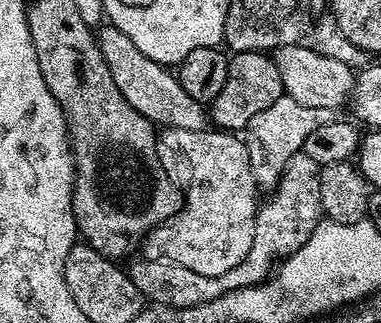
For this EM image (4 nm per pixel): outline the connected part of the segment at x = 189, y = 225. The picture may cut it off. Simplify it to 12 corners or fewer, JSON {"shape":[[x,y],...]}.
{"shape":[[163,128],[184,200],[141,256],[199,275],[252,248],[260,204],[245,140]]}

